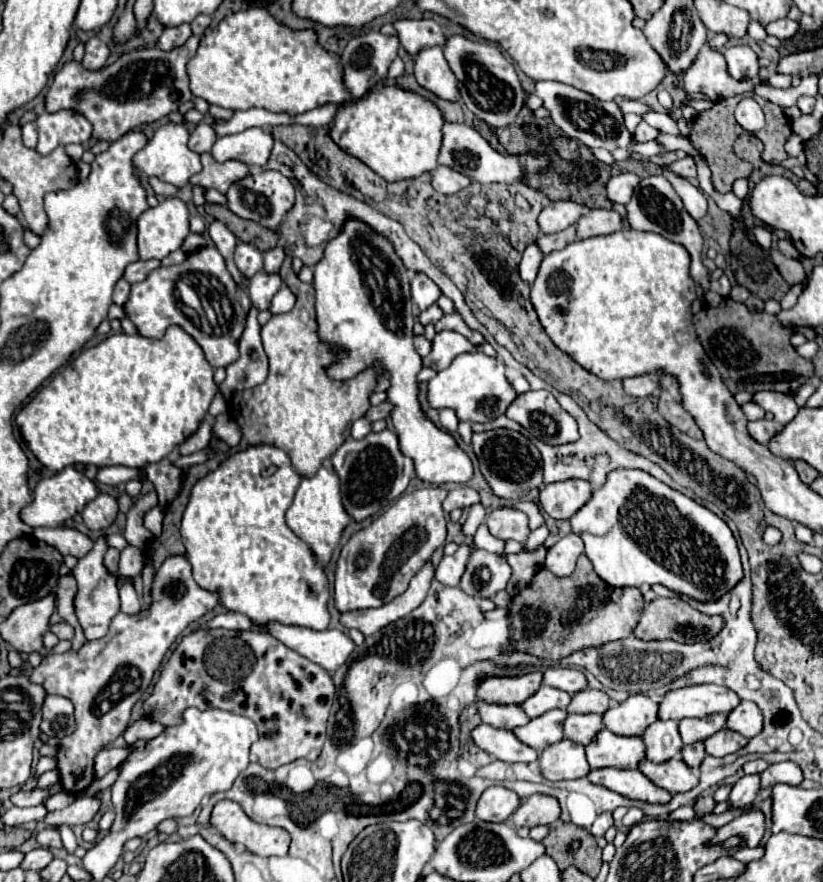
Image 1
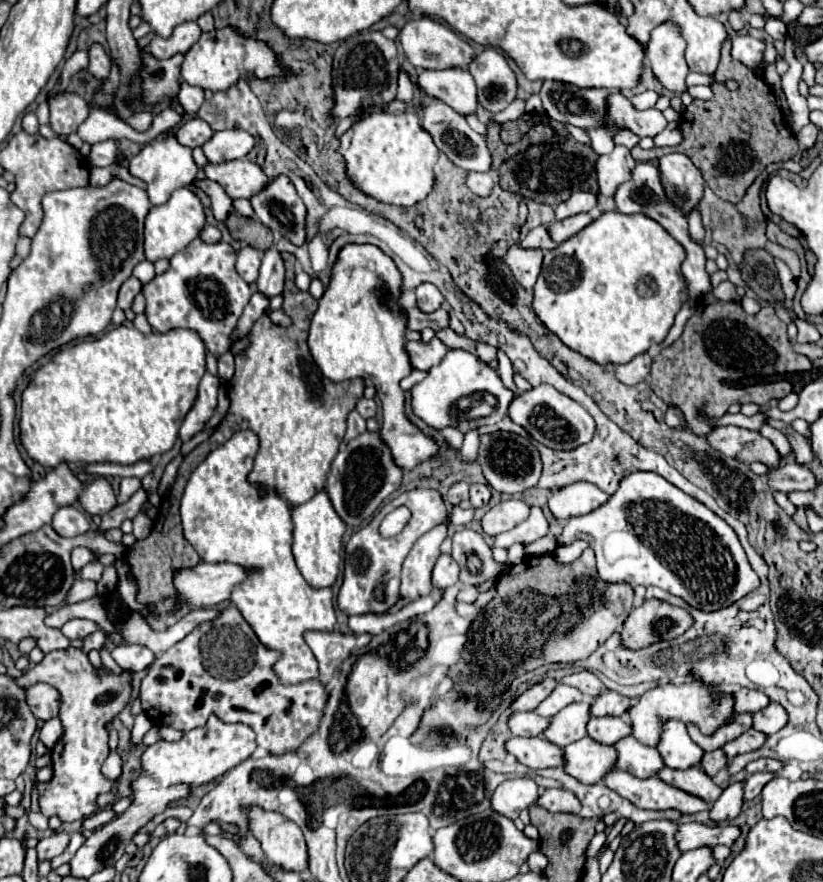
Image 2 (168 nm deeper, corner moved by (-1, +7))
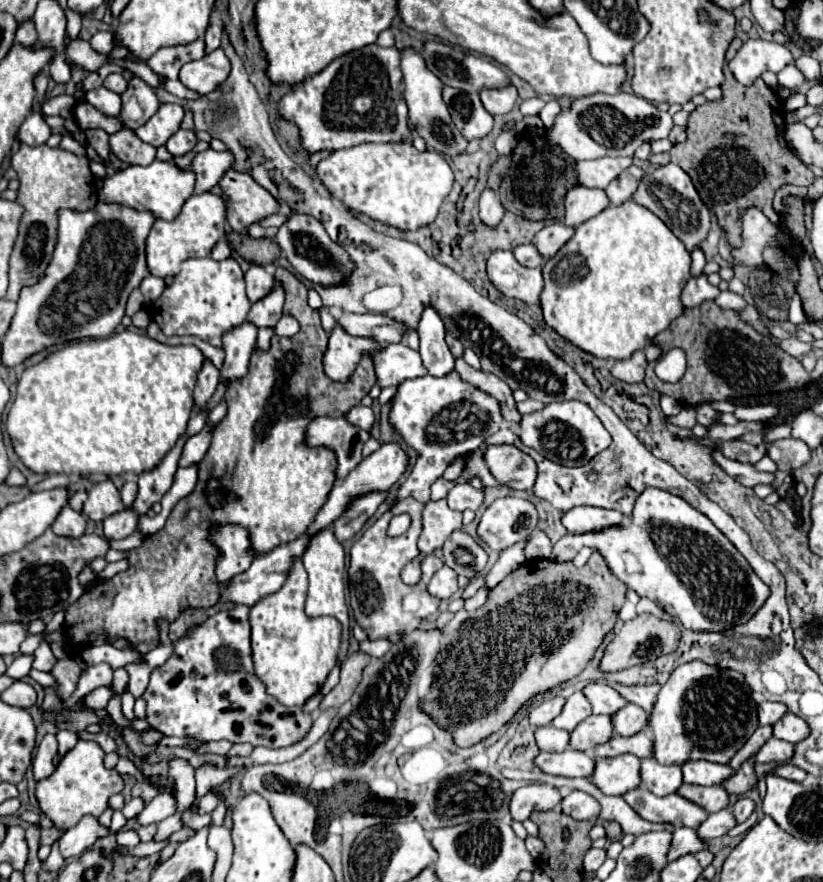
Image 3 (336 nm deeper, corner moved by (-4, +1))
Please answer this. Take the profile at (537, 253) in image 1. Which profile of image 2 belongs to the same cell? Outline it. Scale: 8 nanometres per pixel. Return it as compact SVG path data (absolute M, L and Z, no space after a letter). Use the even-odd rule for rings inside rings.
M513 245L507 249L507 253L501 257L501 261L511 269L513 277L525 289L531 289L537 281L539 271L541 271L543 251L521 251L521 247Z

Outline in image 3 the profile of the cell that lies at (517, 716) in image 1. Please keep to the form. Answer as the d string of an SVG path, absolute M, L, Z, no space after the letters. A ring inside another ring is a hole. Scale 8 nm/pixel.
M544 725L540 729L534 729L534 737L540 751L564 751L568 747L570 733L552 725Z

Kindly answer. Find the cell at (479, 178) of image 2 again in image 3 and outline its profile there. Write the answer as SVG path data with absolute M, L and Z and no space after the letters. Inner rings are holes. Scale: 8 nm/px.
M484 189L484 193L480 195L480 219L490 225L496 227L500 223L504 215L504 207L498 199L498 195L492 189Z

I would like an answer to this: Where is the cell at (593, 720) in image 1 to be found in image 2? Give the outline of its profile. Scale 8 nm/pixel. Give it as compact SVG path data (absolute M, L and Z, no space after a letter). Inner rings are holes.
M621 715L617 719L597 719L597 717L593 717L589 721L587 733L597 743L615 745L623 737L631 735L631 719L627 715Z

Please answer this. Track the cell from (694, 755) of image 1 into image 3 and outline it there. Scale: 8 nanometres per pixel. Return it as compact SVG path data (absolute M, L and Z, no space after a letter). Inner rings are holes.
M746 761L732 777L728 777L728 781L722 783L722 787L728 793L736 793L736 795L744 795L746 791L750 791L756 785L754 779L754 765L750 761Z

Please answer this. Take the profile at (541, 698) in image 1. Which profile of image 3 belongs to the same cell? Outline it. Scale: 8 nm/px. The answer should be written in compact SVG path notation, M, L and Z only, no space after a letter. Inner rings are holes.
M576 691L566 699L566 705L564 705L560 717L556 717L556 721L552 721L552 725L558 729L572 731L582 719L586 719L590 715L592 715L592 707L590 707L588 699L584 697L582 691Z

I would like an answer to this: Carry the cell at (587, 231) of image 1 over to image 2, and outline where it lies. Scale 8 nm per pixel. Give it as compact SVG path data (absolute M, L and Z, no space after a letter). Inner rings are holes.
M585 213L585 215L573 215L569 219L563 219L563 221L553 221L547 231L551 235L551 239L555 243L563 243L567 241L571 235L575 235L577 231L581 231L585 225L589 225L593 221L593 215L591 213Z

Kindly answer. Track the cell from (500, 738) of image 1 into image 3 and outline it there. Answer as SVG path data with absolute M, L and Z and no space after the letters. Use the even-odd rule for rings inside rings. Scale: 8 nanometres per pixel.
M566 749L562 753L544 753L536 755L536 767L550 775L564 775L564 777L590 777L594 771L594 759L590 753Z

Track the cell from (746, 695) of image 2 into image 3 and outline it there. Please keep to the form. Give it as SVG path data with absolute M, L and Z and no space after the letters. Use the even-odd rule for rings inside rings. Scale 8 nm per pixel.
M764 701L764 703L758 705L758 721L760 721L760 725L772 725L772 723L778 721L786 711L788 711L788 707L786 707L784 703Z

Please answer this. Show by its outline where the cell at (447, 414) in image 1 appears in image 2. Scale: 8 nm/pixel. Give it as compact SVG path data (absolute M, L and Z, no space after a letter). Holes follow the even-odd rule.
M447 427L443 431L443 437L447 441L447 447L451 447L453 451L461 451L461 445L463 445L463 433L459 433L455 427Z

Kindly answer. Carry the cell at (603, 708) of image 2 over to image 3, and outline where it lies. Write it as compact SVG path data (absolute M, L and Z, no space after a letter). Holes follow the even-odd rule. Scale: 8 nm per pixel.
M628 703L624 705L624 709L618 709L612 715L612 727L618 735L634 735L638 731L642 731L648 725L648 715L644 713L642 707Z

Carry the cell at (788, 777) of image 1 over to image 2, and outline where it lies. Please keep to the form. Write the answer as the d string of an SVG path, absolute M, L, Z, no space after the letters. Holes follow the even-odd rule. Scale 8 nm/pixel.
M755 773L755 775L749 775L747 781L745 781L745 785L743 785L743 791L745 791L743 793L743 799L745 801L753 801L761 793L763 785L769 779L773 779L773 773Z

